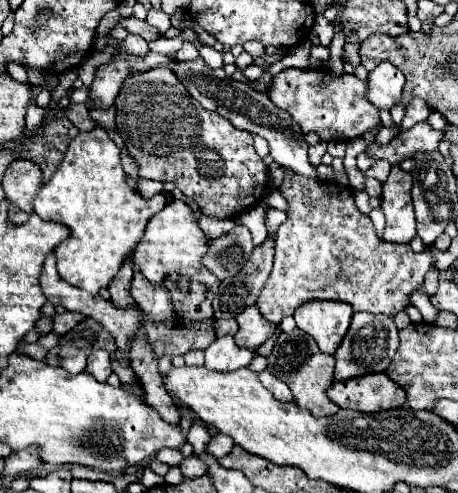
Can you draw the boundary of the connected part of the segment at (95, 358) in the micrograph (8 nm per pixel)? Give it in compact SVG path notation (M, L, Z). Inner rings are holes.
M93 351L87 359L87 367L85 367L87 373L91 373L99 383L105 383L107 377L111 375L111 359L109 359L109 353L107 351Z

